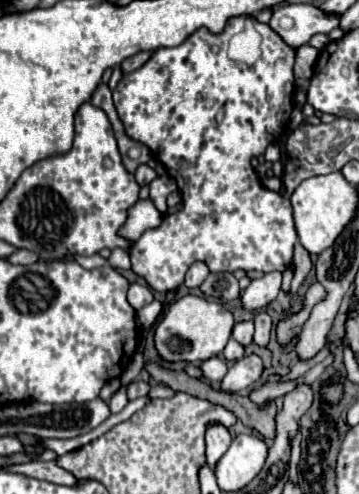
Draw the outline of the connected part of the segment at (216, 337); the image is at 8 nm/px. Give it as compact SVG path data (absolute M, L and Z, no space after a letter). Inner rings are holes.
M184 296L168 306L158 318L154 330L154 346L166 362L204 362L220 354L234 326L232 314L220 302L208 302L198 296Z

